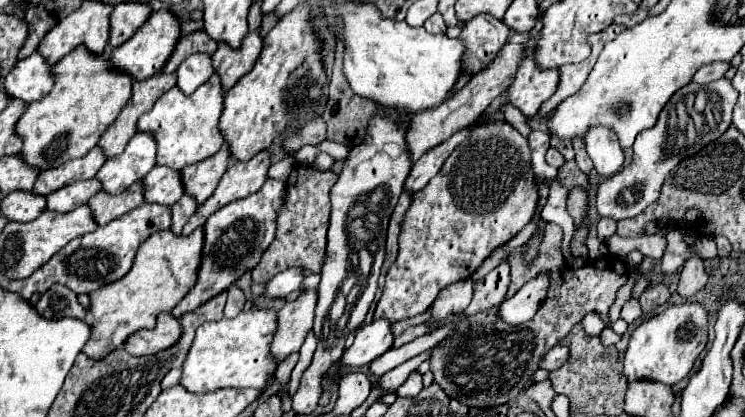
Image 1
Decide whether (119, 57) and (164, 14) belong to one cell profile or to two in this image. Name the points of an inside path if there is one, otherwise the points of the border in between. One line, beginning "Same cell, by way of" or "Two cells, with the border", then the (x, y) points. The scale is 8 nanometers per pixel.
Same cell, by way of (134, 58)

